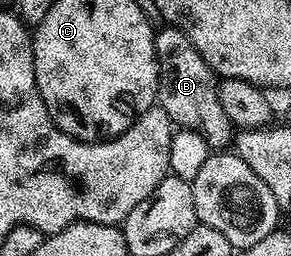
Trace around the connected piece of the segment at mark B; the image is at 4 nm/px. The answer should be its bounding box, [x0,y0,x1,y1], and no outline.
[153,24,235,151]

